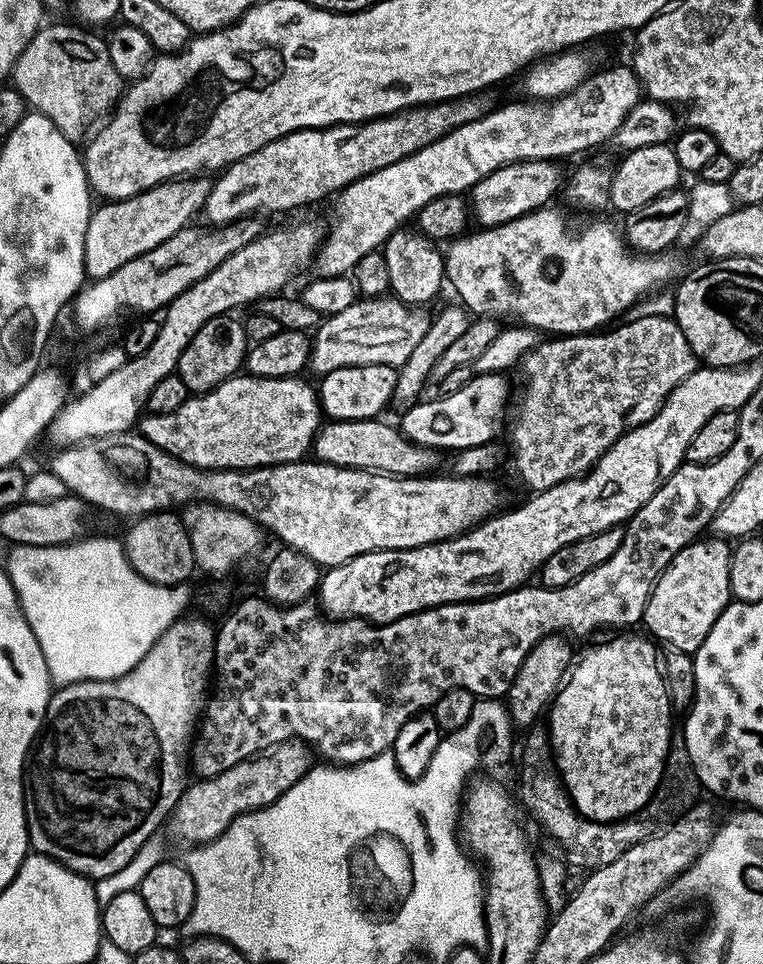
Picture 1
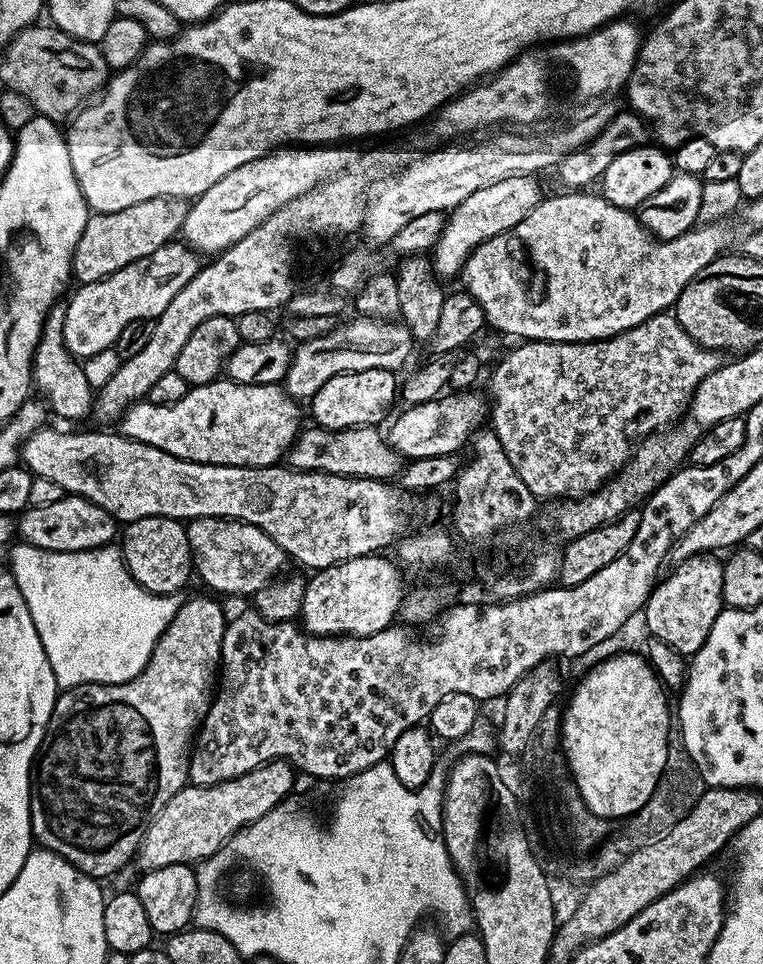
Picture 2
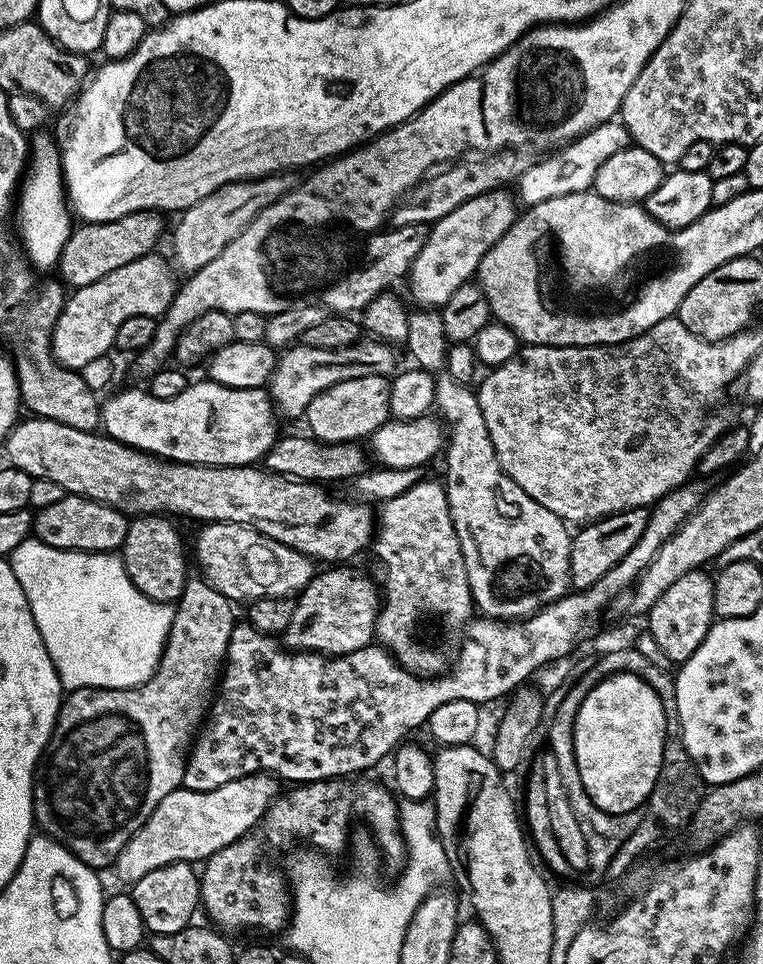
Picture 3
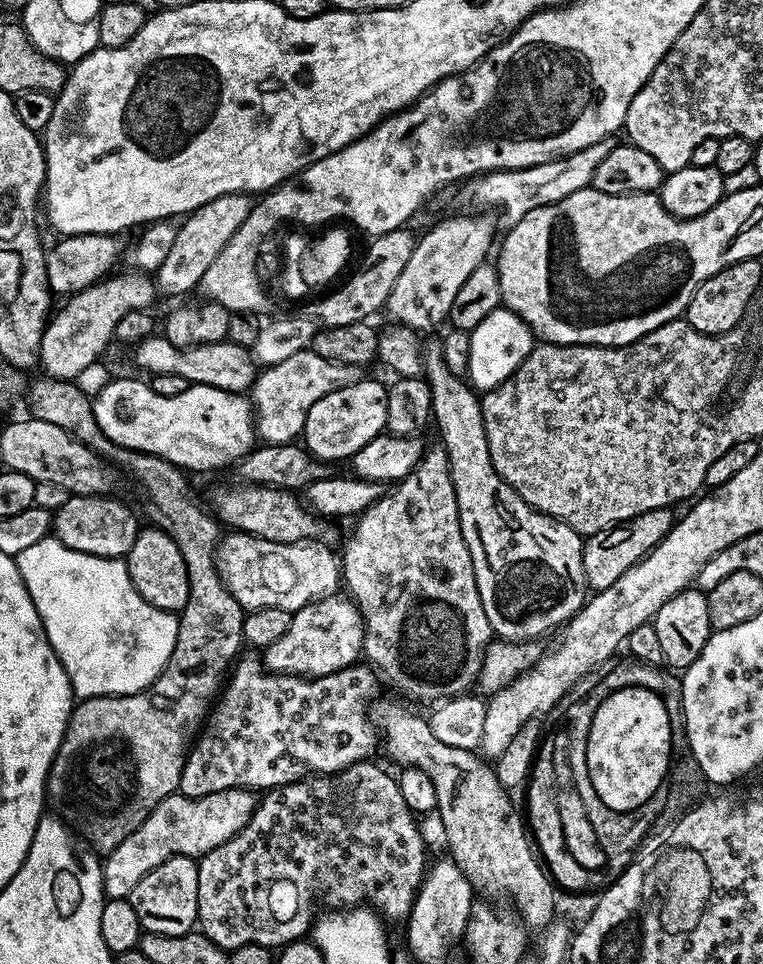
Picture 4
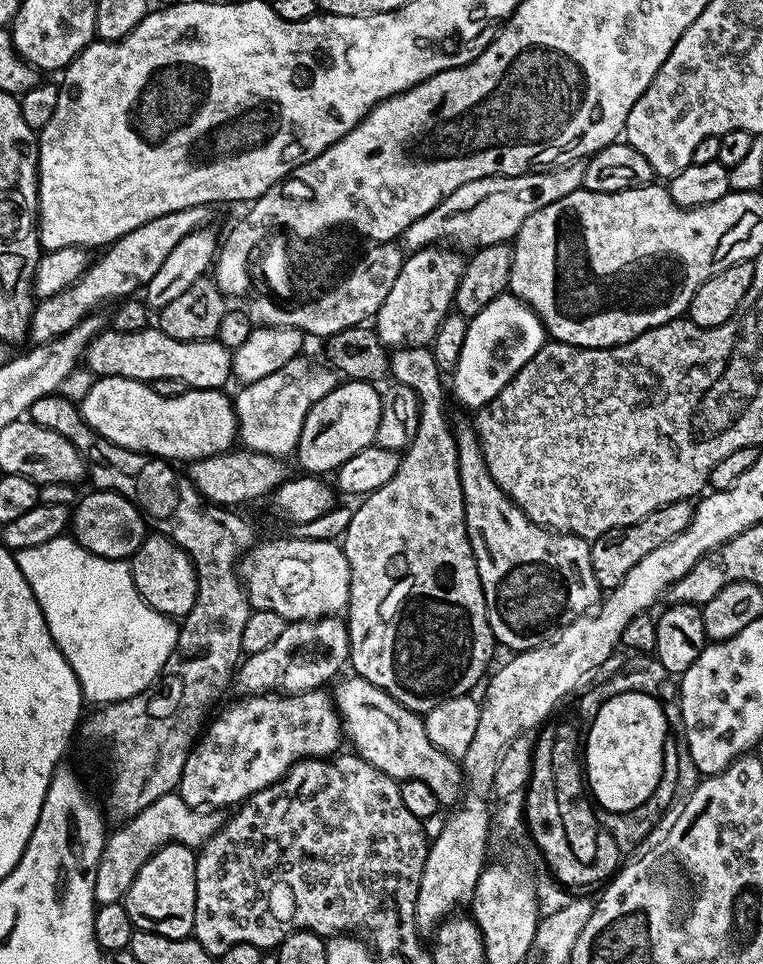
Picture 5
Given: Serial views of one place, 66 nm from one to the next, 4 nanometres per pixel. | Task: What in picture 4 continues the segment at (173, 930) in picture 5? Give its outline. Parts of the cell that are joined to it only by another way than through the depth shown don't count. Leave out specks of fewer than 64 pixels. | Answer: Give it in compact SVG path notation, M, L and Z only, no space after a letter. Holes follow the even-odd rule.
M172 856L134 886L130 899L144 932L153 932L155 936L181 936L197 927L199 873L199 863L193 857Z

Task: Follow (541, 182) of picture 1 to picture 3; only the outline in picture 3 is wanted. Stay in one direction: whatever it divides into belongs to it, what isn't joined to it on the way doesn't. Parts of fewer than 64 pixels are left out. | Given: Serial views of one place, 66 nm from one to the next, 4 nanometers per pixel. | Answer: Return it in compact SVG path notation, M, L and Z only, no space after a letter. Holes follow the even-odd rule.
M503 187L483 192L450 210L428 229L428 237L418 250L412 268L408 271L408 292L417 300L417 305L428 310L439 309L458 290L458 286L469 283L479 273L482 258L512 228L518 218L518 200Z

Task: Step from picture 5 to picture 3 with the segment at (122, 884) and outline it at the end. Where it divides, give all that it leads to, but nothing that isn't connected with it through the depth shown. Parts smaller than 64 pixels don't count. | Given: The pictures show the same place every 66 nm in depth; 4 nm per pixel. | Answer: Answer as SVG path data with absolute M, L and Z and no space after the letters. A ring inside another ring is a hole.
M256 772L252 776L234 778L218 790L190 790L186 787L175 788L158 806L154 814L122 846L114 871L125 886L137 884L150 870L158 870L167 864L186 864L207 862L212 856L220 856L226 846L237 844L249 835L252 827L259 825L268 813L268 808L278 795L277 777Z

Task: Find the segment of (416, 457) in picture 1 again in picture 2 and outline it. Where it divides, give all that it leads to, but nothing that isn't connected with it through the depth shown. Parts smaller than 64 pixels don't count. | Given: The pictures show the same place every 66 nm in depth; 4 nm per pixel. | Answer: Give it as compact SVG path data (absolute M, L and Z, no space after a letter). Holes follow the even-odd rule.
M367 424L337 432L319 426L311 427L305 427L288 449L287 467L295 468L297 472L325 472L385 482L399 477L402 457L388 445L385 433L379 427Z

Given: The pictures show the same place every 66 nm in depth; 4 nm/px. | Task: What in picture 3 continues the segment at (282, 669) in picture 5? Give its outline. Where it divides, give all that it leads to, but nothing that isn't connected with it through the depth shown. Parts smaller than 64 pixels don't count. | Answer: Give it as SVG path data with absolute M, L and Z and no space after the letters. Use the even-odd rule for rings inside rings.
M328 566L325 572L317 571L312 581L302 589L294 600L294 614L290 626L282 633L282 644L293 652L318 652L329 658L342 656L359 648L367 648L373 643L376 630L376 613L382 603L381 593L372 585L368 576L348 568L352 566Z

